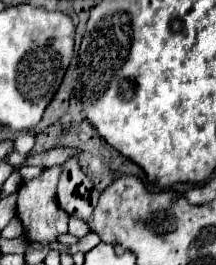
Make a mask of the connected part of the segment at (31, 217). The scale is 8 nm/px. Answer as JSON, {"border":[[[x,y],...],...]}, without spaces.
{"border":[[[60,165],[48,167],[36,179],[22,183],[20,189],[18,189],[16,217],[22,221],[24,237],[30,243],[36,241],[36,243],[42,243],[42,245],[50,245],[50,243],[54,243],[58,239],[58,235],[68,231],[68,213],[56,201],[56,185],[58,185],[60,173],[62,173]]]}

